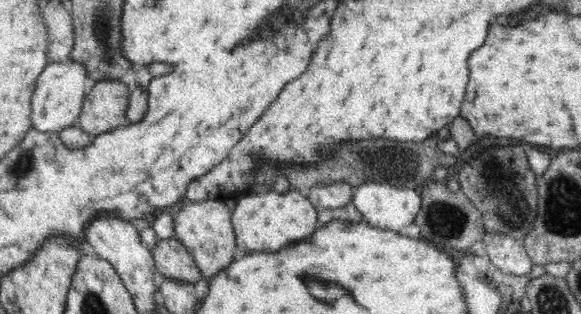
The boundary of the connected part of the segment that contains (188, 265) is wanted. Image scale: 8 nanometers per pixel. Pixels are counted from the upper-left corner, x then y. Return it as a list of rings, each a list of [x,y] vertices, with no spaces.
[[[175,236],[156,242],[153,261],[155,268],[166,279],[193,284],[203,279],[202,271],[194,262],[190,251]]]

